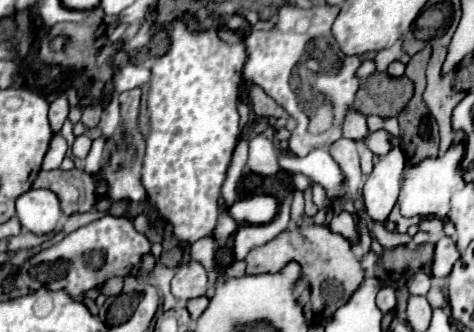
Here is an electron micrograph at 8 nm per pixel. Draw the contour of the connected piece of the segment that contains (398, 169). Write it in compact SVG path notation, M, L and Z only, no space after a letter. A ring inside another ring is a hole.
M392 148L388 156L380 158L374 164L374 170L364 184L366 214L374 222L388 220L388 214L392 212L400 192L400 178L404 168L406 168L406 158L400 148Z

